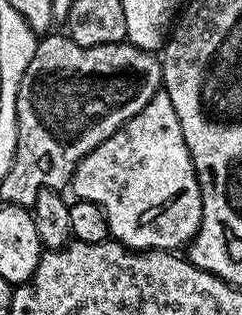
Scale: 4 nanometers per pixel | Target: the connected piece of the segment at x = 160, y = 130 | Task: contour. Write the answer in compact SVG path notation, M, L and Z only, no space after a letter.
M163 90L154 94L146 106L134 118L130 118L106 142L102 142L76 167L70 185L71 195L77 200L94 202L106 214L108 235L116 243L133 250L180 250L196 237L202 222L202 190L186 146L182 138L182 122L174 111L170 94Z

